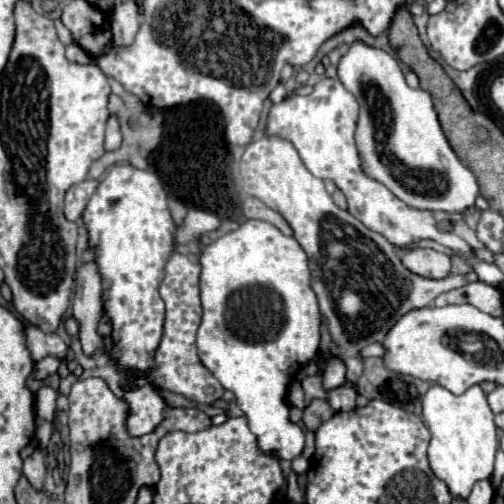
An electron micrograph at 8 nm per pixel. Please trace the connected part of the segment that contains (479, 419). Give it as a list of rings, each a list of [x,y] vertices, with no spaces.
[[[432,385],[422,397],[422,417],[432,433],[428,459],[434,475],[448,485],[454,497],[466,499],[476,481],[492,475],[494,453],[498,449],[494,413],[488,407],[486,393],[480,385],[472,385],[462,395],[454,395],[440,385]]]

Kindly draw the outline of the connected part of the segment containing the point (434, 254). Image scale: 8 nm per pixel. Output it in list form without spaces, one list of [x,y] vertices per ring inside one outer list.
[[[410,249],[402,255],[406,269],[420,277],[444,279],[450,273],[450,257],[434,249]]]

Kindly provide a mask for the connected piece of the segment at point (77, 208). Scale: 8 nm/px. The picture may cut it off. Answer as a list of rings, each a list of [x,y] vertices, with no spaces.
[[[82,181],[74,187],[70,187],[70,191],[66,193],[66,203],[64,203],[64,215],[70,221],[76,221],[82,215],[84,207],[96,187],[98,187],[98,181]]]

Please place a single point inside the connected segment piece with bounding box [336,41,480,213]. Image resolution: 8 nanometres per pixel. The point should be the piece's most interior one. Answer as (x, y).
(400, 142)

